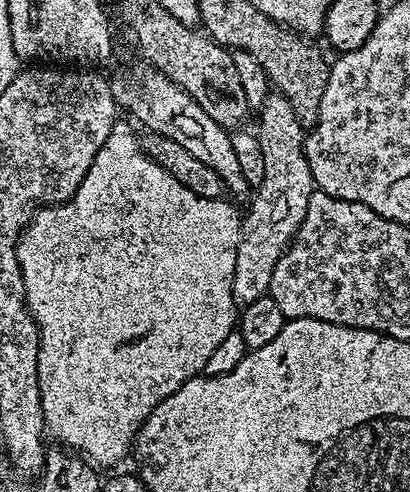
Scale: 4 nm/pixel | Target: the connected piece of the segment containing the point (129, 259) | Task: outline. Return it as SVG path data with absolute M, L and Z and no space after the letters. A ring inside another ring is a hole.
M115 122L112 126L108 142L100 146L100 154L96 154L88 174L84 174L74 195L68 200L39 208L18 237L18 261L26 291L26 306L34 315L38 327L38 385L42 419L49 435L51 432L58 439L55 441L65 442L71 449L85 454L99 465L114 464L117 460L124 459L126 452L128 456L142 423L150 417L152 410L160 406L164 398L180 390L184 382L205 373L208 357L215 352L216 346L220 346L220 342L224 342L224 338L228 338L230 332L235 331L240 315L233 294L233 272L236 270L236 252L243 219L240 212L229 204L229 199L213 200L192 194L188 186L172 178L168 170L156 166L156 162L143 154L136 132L134 136L133 130L122 123Z

